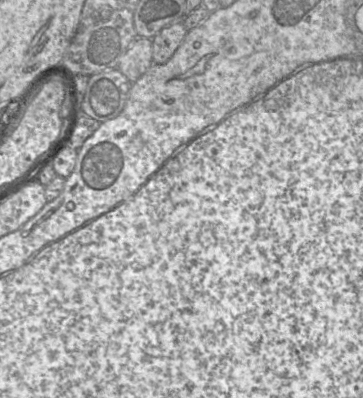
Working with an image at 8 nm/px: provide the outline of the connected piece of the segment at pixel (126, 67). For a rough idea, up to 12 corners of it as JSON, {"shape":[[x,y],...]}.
{"shape":[[137,37],[117,69],[134,83],[152,64],[152,38]]}

